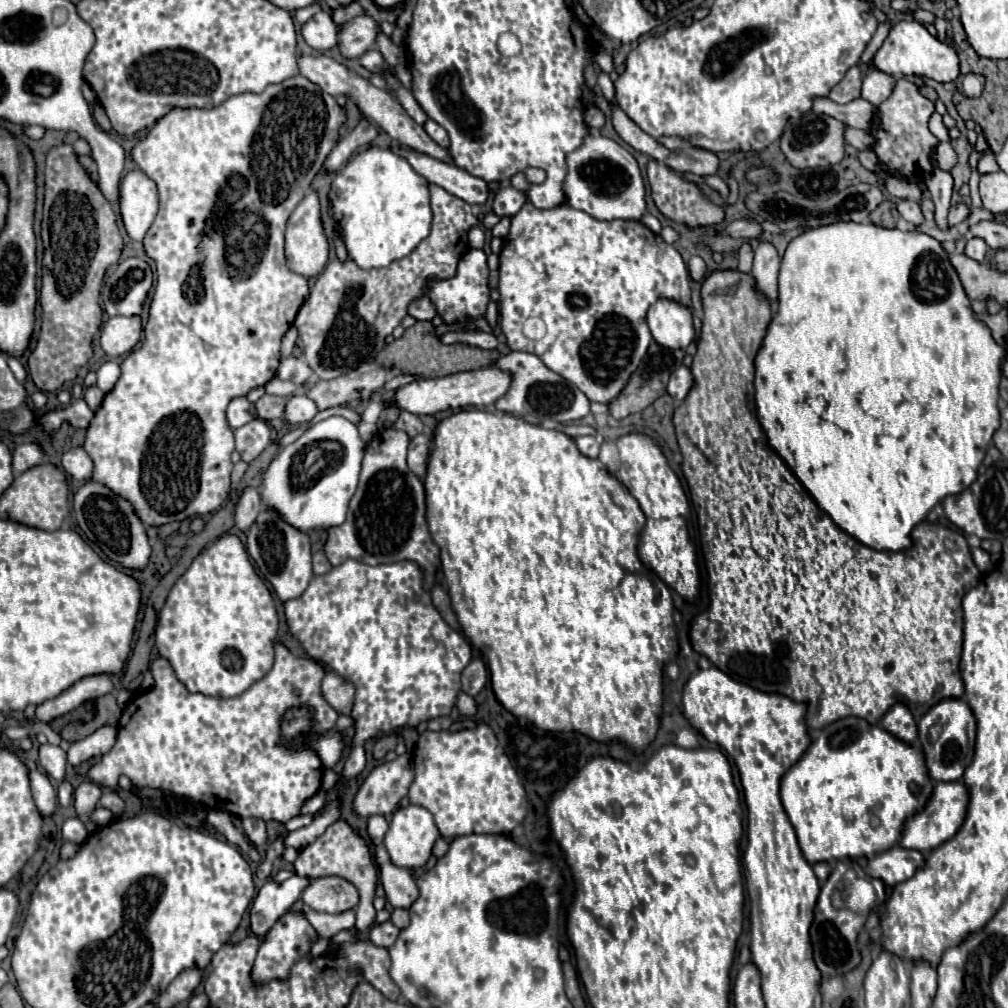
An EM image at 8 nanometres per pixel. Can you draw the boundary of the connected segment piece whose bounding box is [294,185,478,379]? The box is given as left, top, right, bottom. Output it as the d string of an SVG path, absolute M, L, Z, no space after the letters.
M430 185L430 197L432 197L432 213L434 213L432 231L424 241L420 241L420 245L410 255L380 269L360 269L350 257L346 261L340 261L336 257L318 275L308 301L302 305L294 321L294 327L300 333L300 341L304 345L302 353L304 353L306 363L320 379L336 379L342 373L352 371L358 365L370 361L370 357L382 351L384 339L392 335L394 327L400 325L402 319L408 315L408 305L420 299L422 295L426 295L430 277L444 281L456 275L456 265L460 257L464 257L464 253L468 253L470 249L466 247L466 235L472 227L478 227L478 217L474 215L472 207L466 201L452 197L452 193L448 193L446 189L440 189L438 185Z

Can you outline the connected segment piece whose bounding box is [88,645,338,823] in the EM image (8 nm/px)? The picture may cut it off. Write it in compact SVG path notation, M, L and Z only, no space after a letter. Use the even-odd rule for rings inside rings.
M276 645L276 661L268 675L256 681L248 691L230 699L206 697L200 693L190 693L174 675L170 663L158 657L152 663L154 687L138 697L134 697L118 723L116 745L102 755L102 759L88 771L88 777L106 789L118 787L118 777L126 775L138 787L166 789L176 795L202 801L212 809L222 809L238 817L260 817L264 821L276 819L286 823L288 819L300 815L300 807L308 801L322 781L322 761L318 753L310 747L310 735L318 737L334 729L338 713L322 699L320 683L324 677L324 667L308 657L294 657L284 645ZM308 707L312 711L312 727L296 739L282 735L282 719L288 709Z

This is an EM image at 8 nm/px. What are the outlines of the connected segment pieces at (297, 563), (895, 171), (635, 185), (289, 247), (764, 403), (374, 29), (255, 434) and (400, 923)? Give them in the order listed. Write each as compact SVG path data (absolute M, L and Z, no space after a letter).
M264 509L256 523L248 531L248 541L246 541L250 557L256 561L260 573L264 575L266 581L274 587L278 599L282 603L296 599L304 593L312 579L312 553L310 553L310 537L294 527L290 527L276 511Z
M900 77L896 81L892 95L878 107L876 113L878 119L872 125L872 135L874 135L872 149L890 175L916 183L924 183L932 175L934 169L932 153L940 143L928 129L928 119L932 113L934 113L934 103L926 99L912 81Z
M592 133L574 153L566 157L566 163L568 163L568 175L564 179L564 193L568 197L568 205L582 209L600 221L606 219L638 221L646 213L644 181L638 163L616 141Z
M310 191L288 219L288 225L286 225L286 261L294 273L312 277L324 269L324 265L328 261L328 251L330 251L330 245L328 245L328 239L324 233L322 217L320 217L320 199L318 199L316 191Z
M834 223L834 225L826 225L826 227L818 227L818 229L808 229L804 235L796 237L790 241L784 257L782 257L782 267L780 267L780 277L778 277L778 313L776 317L772 319L770 327L768 327L768 333L764 337L764 343L758 351L758 357L756 357L756 405L758 405L758 421L768 437L768 443L770 447L784 459L784 463L792 469L792 473L798 477L798 481L804 485L804 489L812 495L812 499L816 501L816 505L826 511L832 521L844 529L846 533L850 533L856 541L860 541L862 545L866 547L872 547L872 549L880 549L880 551L900 551L900 549L908 549L912 547L912 529L926 519L926 515L938 505L942 503L948 495L960 495L964 489L968 489L972 485L972 481L976 481L976 475L978 475L978 467L988 451L988 445L992 441L992 433L998 429L1000 425L1000 419L998 419L998 383L1000 383L1000 361L1004 357L1004 349L992 339L990 335L990 329L986 323L978 321L970 309L970 299L966 297L964 289L962 289L962 283L954 271L954 267L950 265L948 261L948 253L942 251L940 243L934 241L932 237L928 235L922 235L922 233L916 233L916 231L898 231L898 229L884 229L884 227L878 227L878 225L872 225L872 223Z
M360 15L346 21L340 29L340 43L338 43L342 57L356 59L362 53L366 53L374 45L376 33L378 33L378 23L368 15Z
M254 419L252 423L240 427L234 431L234 437L236 437L236 449L240 451L242 459L244 461L252 461L256 459L270 443L270 427L264 419Z
M394 909L390 921L392 921L398 929L406 929L406 927L408 927L408 921L410 921L410 915L408 915L406 909Z

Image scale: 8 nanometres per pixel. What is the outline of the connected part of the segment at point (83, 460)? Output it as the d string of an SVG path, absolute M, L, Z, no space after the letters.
M74 447L62 455L62 467L68 475L78 481L86 481L92 477L92 459L82 447Z

